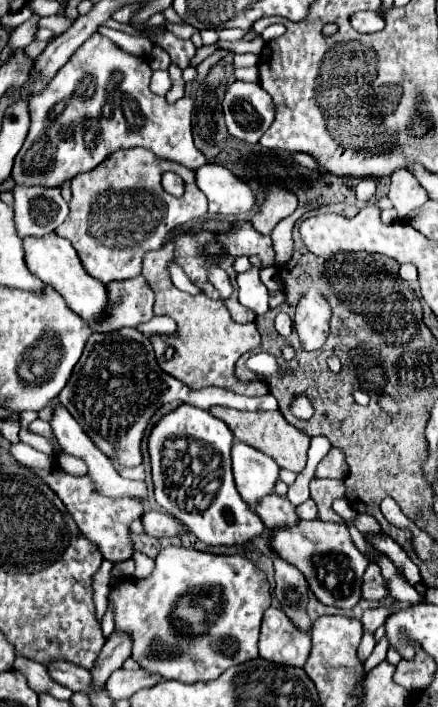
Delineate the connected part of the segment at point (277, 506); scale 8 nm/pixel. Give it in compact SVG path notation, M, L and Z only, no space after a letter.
M265 495L257 507L255 513L261 517L261 521L265 523L265 527L279 527L279 525L293 525L295 521L299 521L297 513L295 513L295 505L291 505L285 497L281 495Z

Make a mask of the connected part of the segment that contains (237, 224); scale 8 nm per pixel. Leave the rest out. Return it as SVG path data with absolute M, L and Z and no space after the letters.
M233 221L229 231L199 231L199 233L183 233L183 235L173 235L173 245L175 245L175 263L183 267L187 277L209 297L209 299L219 299L219 293L213 293L213 285L207 281L207 269L211 265L217 265L224 270L234 270L232 267L235 257L256 255L261 259L264 267L274 265L275 251L271 245L269 235L261 235L259 231L253 229L249 221Z

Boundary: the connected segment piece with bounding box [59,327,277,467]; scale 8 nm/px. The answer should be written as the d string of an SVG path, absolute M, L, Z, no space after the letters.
M129 327L115 333L91 333L79 365L75 365L71 379L59 393L59 401L109 459L115 457L127 467L133 467L133 443L141 443L151 415L163 403L187 401L201 409L211 409L213 405L245 411L277 409L277 401L271 393L260 397L245 397L219 387L205 387L199 391L189 389L157 365L151 335Z

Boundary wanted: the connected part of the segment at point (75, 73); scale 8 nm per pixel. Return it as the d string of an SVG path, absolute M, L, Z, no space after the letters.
M93 33L59 69L53 83L43 91L43 95L33 97L33 121L23 143L23 149L15 157L13 165L13 181L17 185L41 185L41 187L57 187L65 181L71 181L79 173L93 171L101 165L113 151L117 149L133 149L143 147L155 153L159 159L175 161L189 169L197 169L207 163L203 153L199 151L191 135L191 115L195 109L195 101L191 97L183 97L175 103L167 103L165 97L155 95L149 89L151 67L145 57L137 57L117 47L107 37Z

